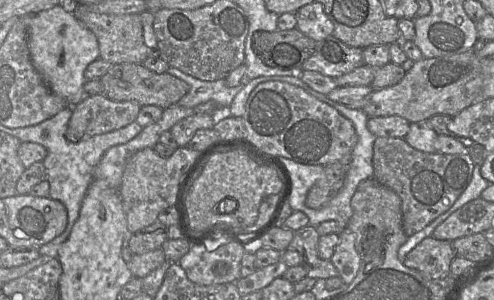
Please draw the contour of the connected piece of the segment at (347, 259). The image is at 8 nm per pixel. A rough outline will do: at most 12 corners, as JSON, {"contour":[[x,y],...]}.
{"contour":[[347,228],[330,260],[344,283],[360,268],[356,237]]}

